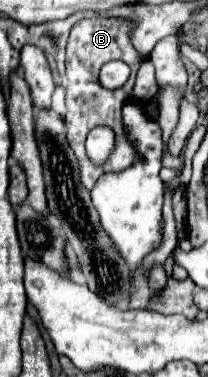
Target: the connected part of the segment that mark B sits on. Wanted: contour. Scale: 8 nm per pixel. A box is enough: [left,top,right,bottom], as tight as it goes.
[64,17,142,191]

